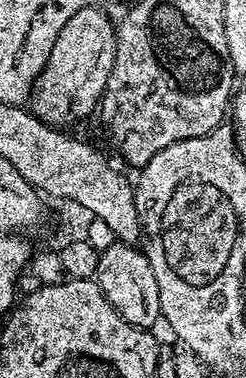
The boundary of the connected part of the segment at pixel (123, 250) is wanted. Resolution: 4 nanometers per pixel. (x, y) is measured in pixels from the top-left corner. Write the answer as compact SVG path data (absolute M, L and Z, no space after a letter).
M115 242L108 250L98 254L98 274L96 282L108 298L108 302L128 322L137 328L153 329L154 323L159 323L160 286L156 286L156 274L152 274L152 266L148 262L145 251L132 244Z

